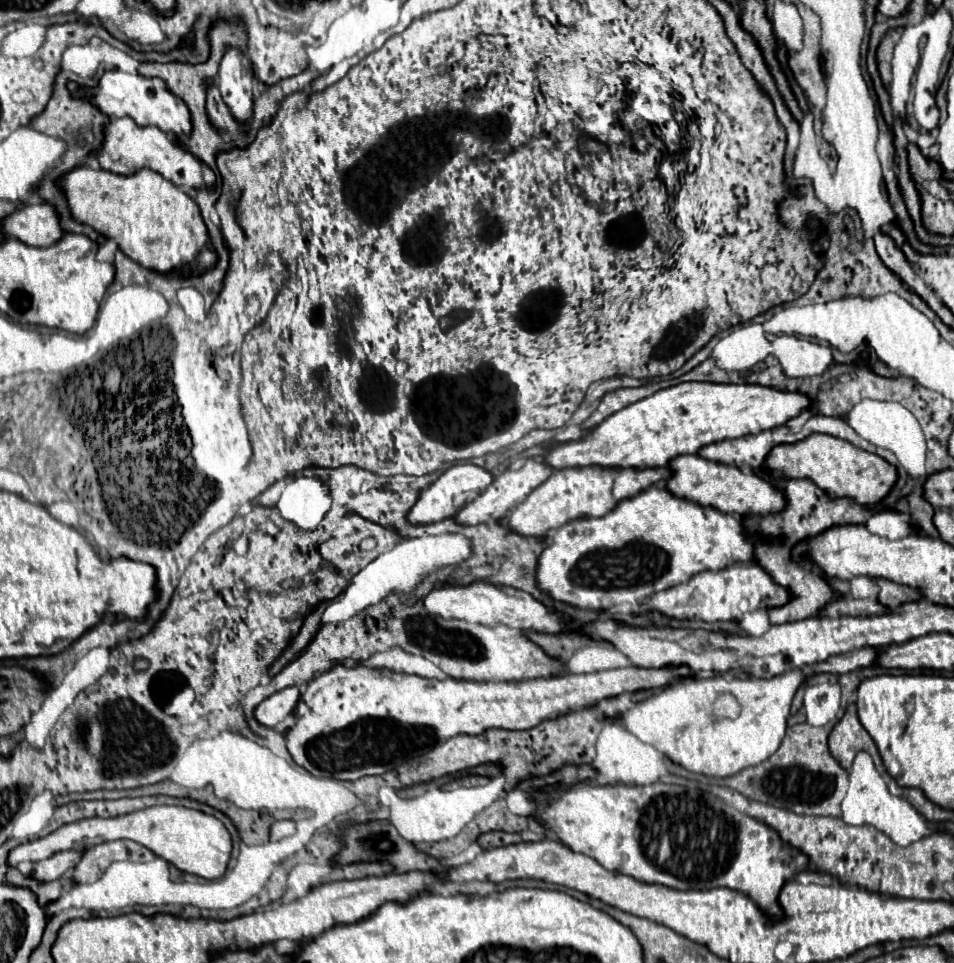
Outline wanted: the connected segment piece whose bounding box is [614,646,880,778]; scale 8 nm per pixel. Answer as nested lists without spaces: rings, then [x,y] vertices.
[[[868,646],[767,680],[726,676],[692,678],[676,686],[668,686],[648,700],[636,702],[626,712],[614,716],[614,720],[618,720],[644,744],[650,744],[666,754],[674,764],[680,764],[696,774],[726,778],[768,760],[782,744],[786,720],[788,728],[805,723],[789,717],[794,694],[808,678],[818,672],[846,674],[856,668],[868,668],[876,662],[878,654],[880,648]]]

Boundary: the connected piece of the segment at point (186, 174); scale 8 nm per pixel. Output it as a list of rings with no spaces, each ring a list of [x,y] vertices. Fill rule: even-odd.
[[[112,118],[106,124],[104,132],[106,132],[106,142],[104,142],[104,148],[96,154],[96,158],[100,160],[100,166],[108,172],[130,176],[142,168],[148,168],[162,174],[166,180],[174,182],[176,186],[190,186],[196,190],[212,190],[216,186],[214,170],[202,160],[198,160],[188,150],[188,146],[170,140],[156,126],[140,128],[132,118]]]

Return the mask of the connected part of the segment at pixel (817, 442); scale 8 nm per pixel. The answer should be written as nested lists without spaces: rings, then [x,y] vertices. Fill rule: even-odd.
[[[810,434],[808,438],[794,444],[776,444],[768,452],[764,468],[778,472],[784,478],[812,480],[820,490],[826,492],[828,498],[850,498],[864,508],[878,506],[898,480],[896,468],[884,458],[828,434]],[[870,468],[874,468],[874,472],[866,472]]]

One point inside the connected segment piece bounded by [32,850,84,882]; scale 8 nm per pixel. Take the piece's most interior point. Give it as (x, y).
(51, 868)

